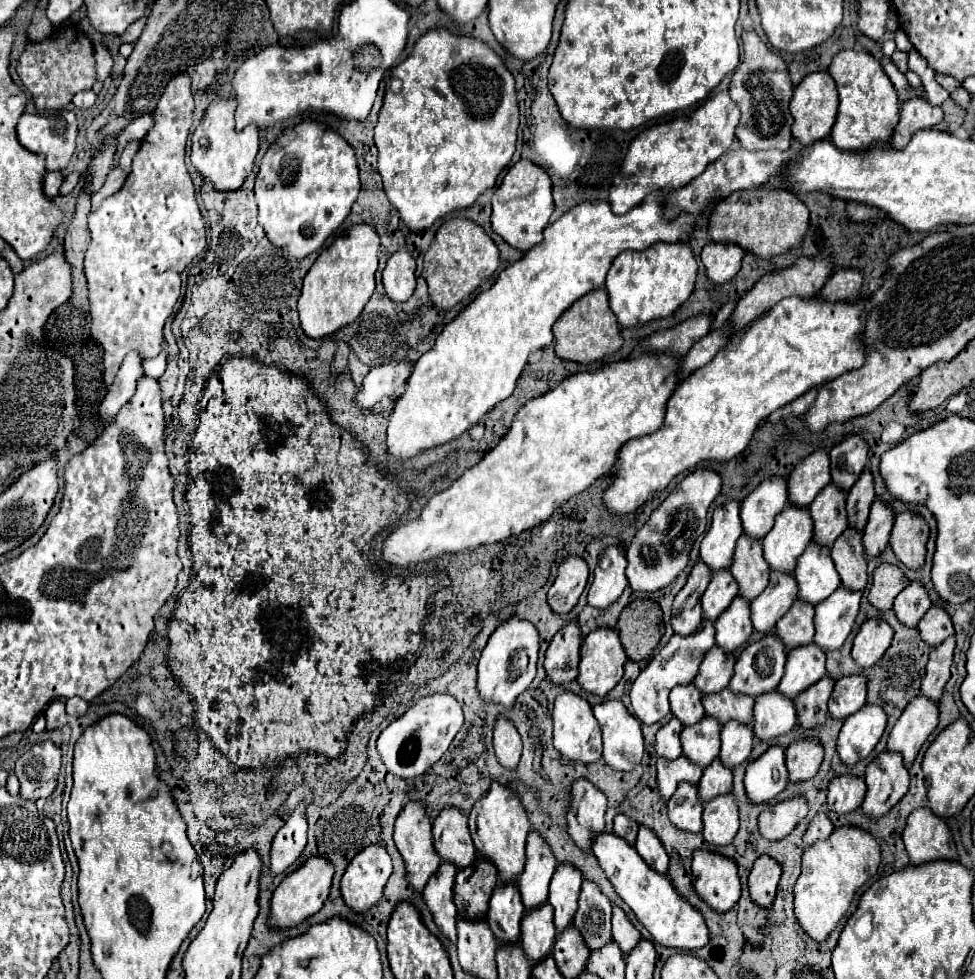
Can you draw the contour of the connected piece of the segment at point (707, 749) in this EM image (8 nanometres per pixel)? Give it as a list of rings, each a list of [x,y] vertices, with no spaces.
[[[704,716],[700,722],[686,726],[682,734],[682,752],[698,766],[708,766],[720,750],[722,722],[714,716]]]

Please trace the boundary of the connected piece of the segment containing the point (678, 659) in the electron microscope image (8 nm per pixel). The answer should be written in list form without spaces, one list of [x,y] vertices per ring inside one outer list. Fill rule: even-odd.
[[[702,618],[702,624],[696,628],[696,632],[692,632],[688,636],[674,634],[670,638],[670,642],[648,662],[648,666],[640,672],[640,676],[632,684],[630,698],[632,698],[634,716],[642,724],[654,724],[654,722],[662,720],[670,712],[670,704],[668,704],[670,690],[678,684],[690,684],[694,680],[696,670],[698,670],[704,654],[714,644],[716,644],[716,640],[714,640],[714,622],[710,622],[708,618]]]

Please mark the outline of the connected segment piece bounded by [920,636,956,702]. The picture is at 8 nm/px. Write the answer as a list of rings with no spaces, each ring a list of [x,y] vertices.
[[[950,636],[942,644],[938,644],[930,650],[930,660],[926,666],[926,676],[924,676],[920,692],[928,694],[928,698],[932,698],[934,702],[938,702],[938,698],[942,696],[944,686],[950,678],[954,644],[956,644],[956,636]]]

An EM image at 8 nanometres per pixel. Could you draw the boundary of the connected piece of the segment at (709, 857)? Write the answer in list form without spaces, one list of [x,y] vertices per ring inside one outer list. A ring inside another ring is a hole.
[[[694,850],[692,880],[700,898],[720,912],[728,912],[742,894],[738,864],[734,858],[716,852]]]

